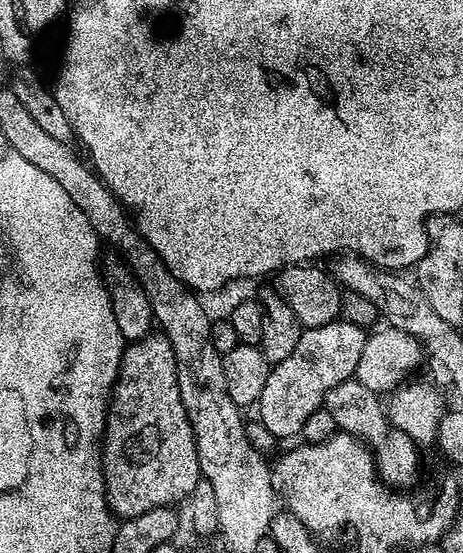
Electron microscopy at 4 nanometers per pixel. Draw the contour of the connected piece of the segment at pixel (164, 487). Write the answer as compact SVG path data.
M151 335L142 341L131 341L123 348L102 439L102 474L106 480L106 504L122 519L144 515L144 511L156 507L174 507L177 501L185 502L202 477L198 445L180 399L172 343L164 336Z

